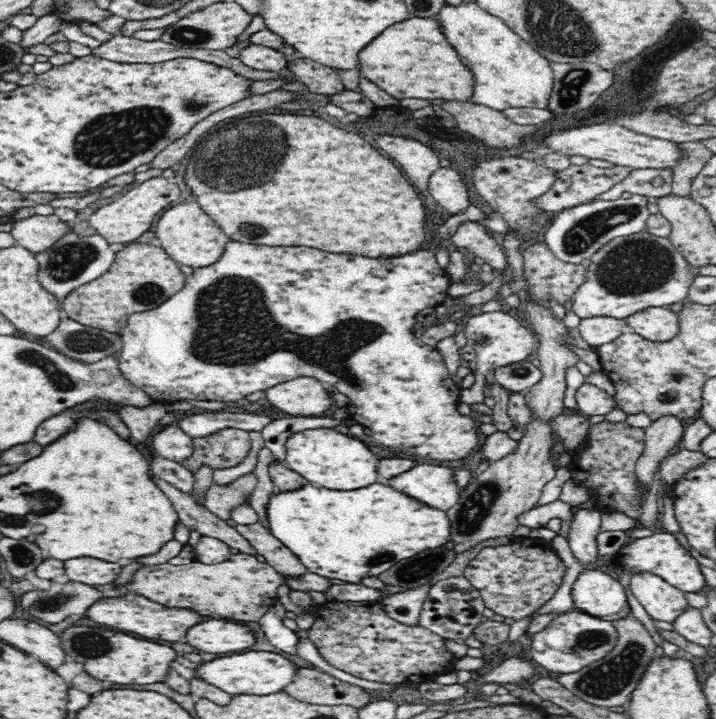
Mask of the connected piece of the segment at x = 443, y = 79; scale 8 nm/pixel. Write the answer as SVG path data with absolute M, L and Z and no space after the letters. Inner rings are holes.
M408 18L389 26L359 54L359 72L386 90L390 96L422 100L471 101L473 72L448 42L438 19Z

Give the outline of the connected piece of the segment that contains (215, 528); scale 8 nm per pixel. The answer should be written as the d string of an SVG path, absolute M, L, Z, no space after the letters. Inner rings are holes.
M152 476L152 478L154 478L154 484L170 499L178 513L179 522L186 526L190 532L193 530L199 532L200 536L210 536L224 541L226 545L240 553L249 555L255 553L246 538L236 532L234 527L226 525L225 520L196 502L191 493L182 492L157 476Z

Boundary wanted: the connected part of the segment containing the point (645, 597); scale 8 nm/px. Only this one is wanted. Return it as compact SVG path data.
M652 573L632 574L630 592L654 621L673 624L690 607L674 586L662 582Z

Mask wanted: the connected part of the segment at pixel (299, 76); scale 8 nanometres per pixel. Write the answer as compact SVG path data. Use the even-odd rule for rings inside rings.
M296 59L291 64L291 71L296 80L304 82L306 91L314 94L332 96L345 89L340 76L333 68L323 66L312 59Z

